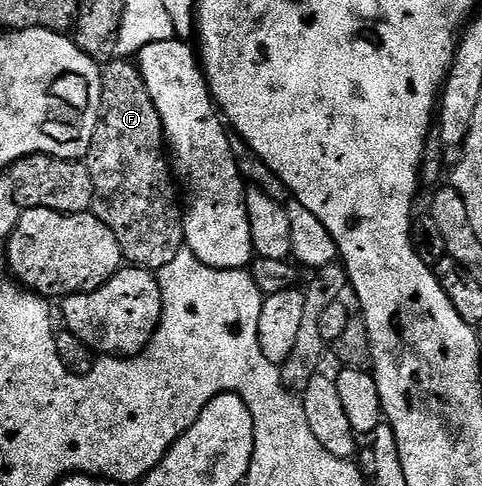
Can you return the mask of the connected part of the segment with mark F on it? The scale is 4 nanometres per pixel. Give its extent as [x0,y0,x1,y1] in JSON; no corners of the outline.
[84,57,186,273]

